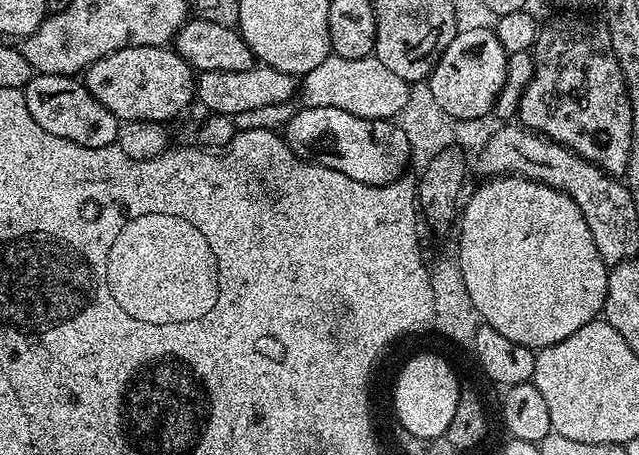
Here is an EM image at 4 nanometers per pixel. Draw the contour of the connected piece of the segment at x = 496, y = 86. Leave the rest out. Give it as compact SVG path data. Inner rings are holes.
M462 27L451 46L443 50L439 62L429 75L427 85L432 97L439 102L441 109L456 119L484 120L492 113L499 92L503 90L503 78L507 78L509 53L503 50L496 31L489 28Z

